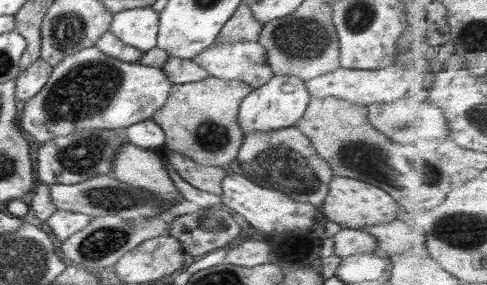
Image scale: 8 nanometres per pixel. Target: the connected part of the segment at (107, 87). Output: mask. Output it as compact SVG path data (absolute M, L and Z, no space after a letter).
M95 46L79 48L79 51L61 59L53 67L51 76L41 91L26 101L23 113L17 119L19 128L26 135L31 135L31 139L39 145L55 137L69 135L79 128L122 130L131 124L151 118L161 106L165 105L165 100L171 92L171 84L173 83L163 74L162 69L111 58Z

